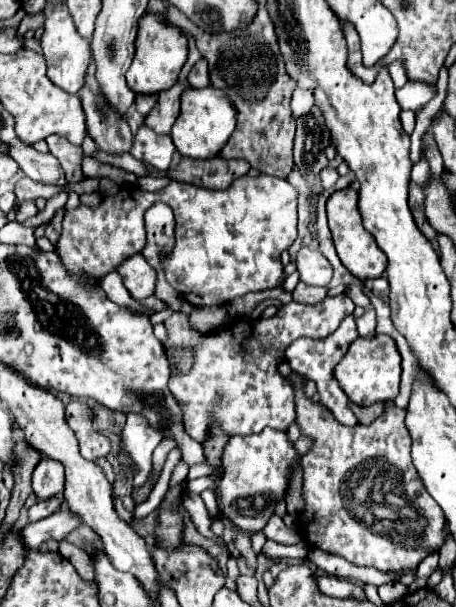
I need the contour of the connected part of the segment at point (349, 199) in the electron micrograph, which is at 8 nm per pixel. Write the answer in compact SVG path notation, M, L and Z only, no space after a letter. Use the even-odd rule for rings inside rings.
M354 188L336 190L328 198L326 212L328 212L328 226L332 232L332 240L334 240L334 246L336 246L336 252L340 256L342 264L348 268L350 274L354 274L360 280L380 278L380 274L386 270L386 254L380 252L380 248L376 246L376 240L362 226L362 218L360 218L356 200L358 200L358 192Z

